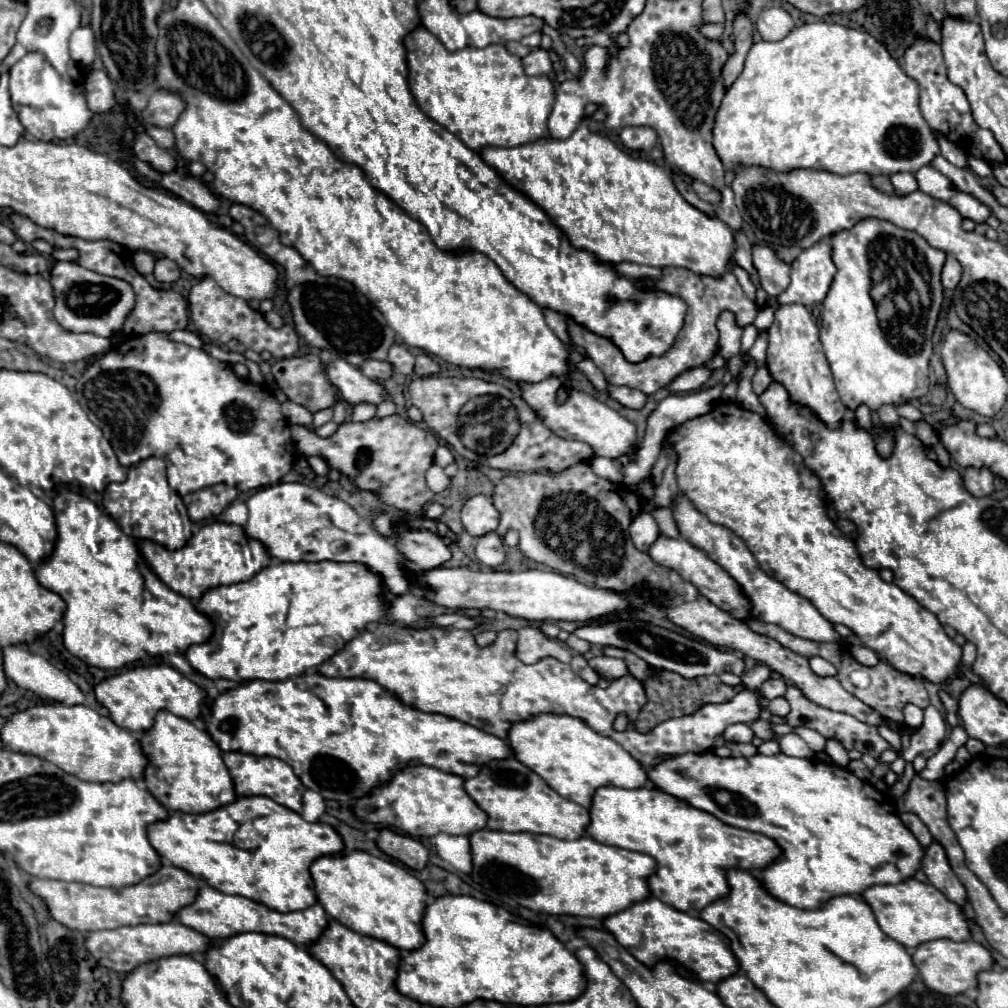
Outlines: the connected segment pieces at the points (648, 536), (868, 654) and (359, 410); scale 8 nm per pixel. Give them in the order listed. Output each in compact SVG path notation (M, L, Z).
M640 513L632 525L630 525L630 535L632 535L632 541L636 545L636 549L640 551L648 551L648 547L658 539L660 531L658 531L658 525L654 521L654 517L650 513Z
M852 647L850 651L852 651L852 657L854 657L858 663L862 663L862 665L872 667L872 665L878 663L878 655L876 655L872 649L868 649L868 647Z
M360 403L354 407L352 411L352 421L368 421L376 415L376 405L370 405L370 403Z

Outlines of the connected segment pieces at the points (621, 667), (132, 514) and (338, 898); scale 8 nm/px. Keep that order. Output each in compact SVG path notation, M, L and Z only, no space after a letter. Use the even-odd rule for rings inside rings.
M606 655L588 659L588 665L606 681L620 679L620 677L624 677L628 673L628 667L626 667L626 663L622 659L614 659L614 657L606 657Z
M148 457L128 469L124 483L110 483L104 491L102 503L108 515L122 527L126 535L132 535L134 539L148 539L174 551L186 543L182 519L178 513L180 501L182 497L172 491L166 481L166 463L158 457Z
M364 851L320 857L310 867L316 883L318 903L326 913L348 929L390 943L396 949L414 951L424 945L422 915L426 909L426 887L398 863Z

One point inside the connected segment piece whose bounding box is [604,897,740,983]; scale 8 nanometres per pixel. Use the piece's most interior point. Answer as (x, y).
(650, 930)

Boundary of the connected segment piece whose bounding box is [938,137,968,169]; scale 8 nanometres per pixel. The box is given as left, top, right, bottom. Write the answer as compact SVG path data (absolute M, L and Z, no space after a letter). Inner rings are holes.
M940 137L938 143L940 143L940 149L942 149L942 157L944 159L948 159L952 165L956 165L960 169L968 169L968 157L966 157L964 151L960 151L952 141L948 141L944 137Z

